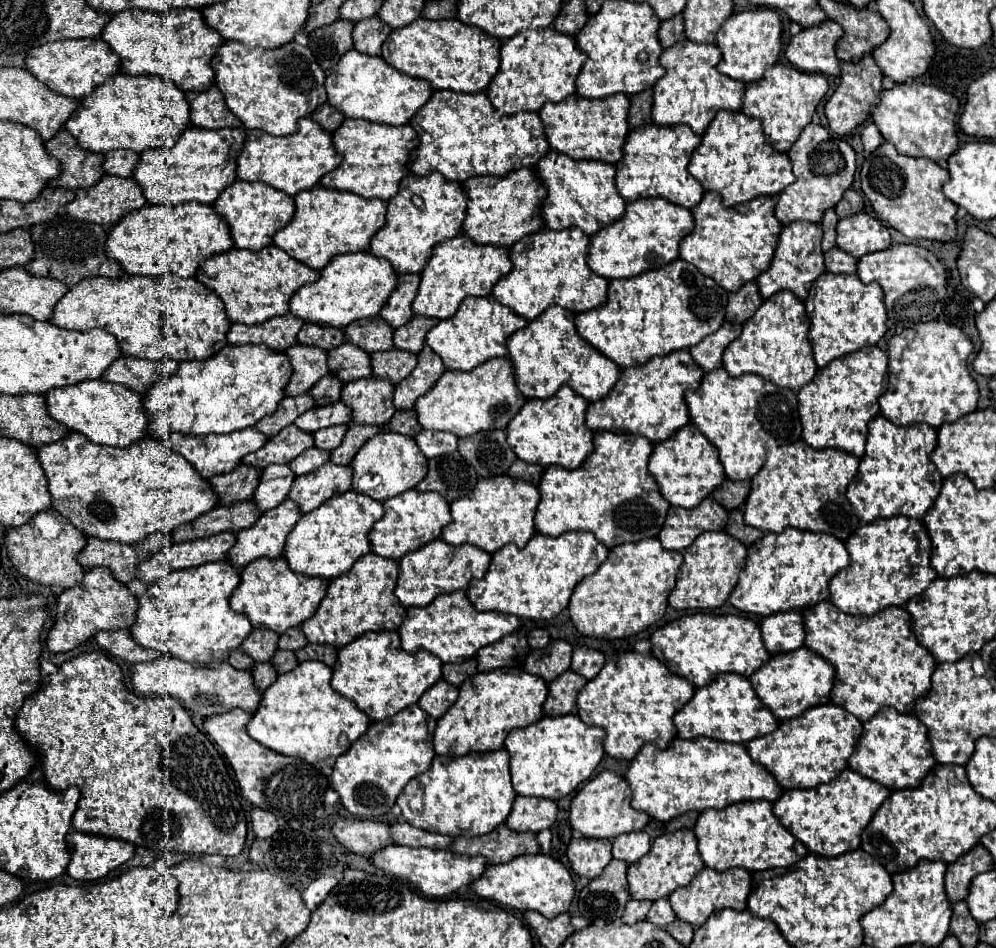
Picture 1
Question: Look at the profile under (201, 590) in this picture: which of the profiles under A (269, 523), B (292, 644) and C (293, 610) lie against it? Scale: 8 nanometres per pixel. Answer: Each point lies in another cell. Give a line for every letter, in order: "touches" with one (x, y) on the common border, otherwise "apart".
A: touches (232, 565)
B: apart
C: touches (235, 610)

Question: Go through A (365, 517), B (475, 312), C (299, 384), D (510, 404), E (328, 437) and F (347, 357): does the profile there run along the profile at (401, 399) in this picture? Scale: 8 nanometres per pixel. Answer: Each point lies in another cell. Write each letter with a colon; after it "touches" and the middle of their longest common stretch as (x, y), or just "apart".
A: apart
B: touches (437, 354)
C: apart
D: touches (428, 389)
E: apart
F: apart

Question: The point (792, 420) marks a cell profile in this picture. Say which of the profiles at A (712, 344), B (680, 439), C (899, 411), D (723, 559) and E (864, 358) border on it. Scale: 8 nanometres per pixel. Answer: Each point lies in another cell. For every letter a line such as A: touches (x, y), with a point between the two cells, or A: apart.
A: touches (712, 370)
B: touches (712, 444)
C: apart
D: apart
E: touches (798, 415)

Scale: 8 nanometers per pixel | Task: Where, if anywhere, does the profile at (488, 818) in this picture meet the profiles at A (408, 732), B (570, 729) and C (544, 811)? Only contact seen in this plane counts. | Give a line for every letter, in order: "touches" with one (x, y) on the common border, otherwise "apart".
A: touches (413, 778)
B: touches (509, 771)
C: touches (510, 809)

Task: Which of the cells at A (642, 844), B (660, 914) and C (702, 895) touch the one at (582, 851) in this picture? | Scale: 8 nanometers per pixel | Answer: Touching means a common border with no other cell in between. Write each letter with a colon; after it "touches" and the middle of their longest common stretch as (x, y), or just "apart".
A: touches (611, 849)
B: apart
C: apart

